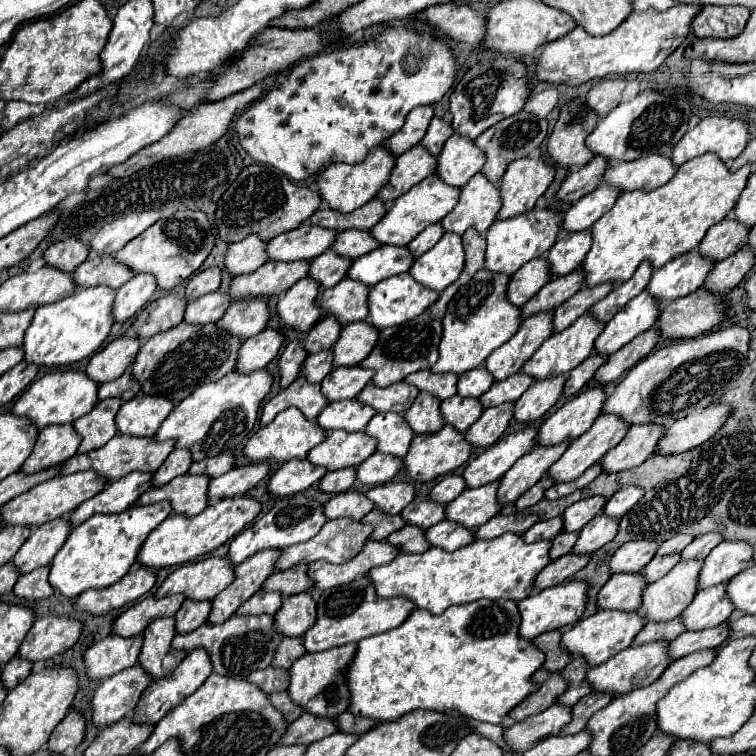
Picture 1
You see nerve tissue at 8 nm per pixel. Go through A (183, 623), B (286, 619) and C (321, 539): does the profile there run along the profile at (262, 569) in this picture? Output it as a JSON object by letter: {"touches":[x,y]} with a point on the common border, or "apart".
{"A":{"touches":[210,610]},"B":"apart","C":{"touches":[277,560]}}

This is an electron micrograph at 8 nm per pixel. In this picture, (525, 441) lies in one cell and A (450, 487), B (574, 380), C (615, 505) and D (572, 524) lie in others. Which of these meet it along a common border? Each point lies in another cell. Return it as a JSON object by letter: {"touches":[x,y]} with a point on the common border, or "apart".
{"A":{"touches":[464,480]},"B":"apart","C":"apart","D":"apart"}

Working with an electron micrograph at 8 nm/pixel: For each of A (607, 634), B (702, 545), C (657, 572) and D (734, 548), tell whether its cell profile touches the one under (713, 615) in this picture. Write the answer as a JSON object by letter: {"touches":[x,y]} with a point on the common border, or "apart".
{"A":"apart","B":"apart","C":"apart","D":{"touches":[712,585]}}

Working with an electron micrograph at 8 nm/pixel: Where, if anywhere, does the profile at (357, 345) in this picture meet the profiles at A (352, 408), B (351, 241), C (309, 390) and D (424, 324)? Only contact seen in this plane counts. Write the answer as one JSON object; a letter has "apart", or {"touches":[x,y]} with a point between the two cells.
{"A":"apart","B":"apart","C":"apart","D":{"touches":[372,349]}}

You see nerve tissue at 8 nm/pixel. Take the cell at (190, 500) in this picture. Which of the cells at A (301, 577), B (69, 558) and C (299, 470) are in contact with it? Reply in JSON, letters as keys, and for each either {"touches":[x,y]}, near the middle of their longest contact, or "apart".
{"A":"apart","B":{"touches":[158,501]},"C":"apart"}

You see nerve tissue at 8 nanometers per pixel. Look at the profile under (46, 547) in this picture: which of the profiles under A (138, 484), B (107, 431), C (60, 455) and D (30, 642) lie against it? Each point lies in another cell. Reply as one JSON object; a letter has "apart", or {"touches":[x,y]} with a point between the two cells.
{"A":{"touches":[68,521]},"B":"apart","C":"apart","D":"apart"}

